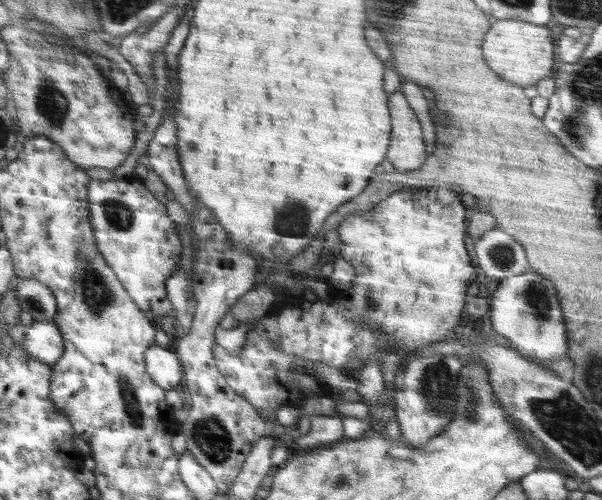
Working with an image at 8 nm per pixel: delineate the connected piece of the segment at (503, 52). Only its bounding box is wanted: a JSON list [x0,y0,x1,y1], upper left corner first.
[482,19,556,86]

